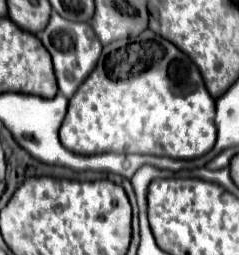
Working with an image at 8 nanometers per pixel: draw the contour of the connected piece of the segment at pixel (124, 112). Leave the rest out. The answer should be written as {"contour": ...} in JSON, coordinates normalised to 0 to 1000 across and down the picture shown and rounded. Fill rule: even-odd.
{"contour":[[[607,118],[573,149],[481,157],[431,188],[406,267],[289,392],[289,431],[255,486],[247,541],[255,565],[314,604],[515,596],[808,627],[866,604],[900,565],[900,392],[874,376],[833,267],[799,243],[799,227],[707,157]]]}

